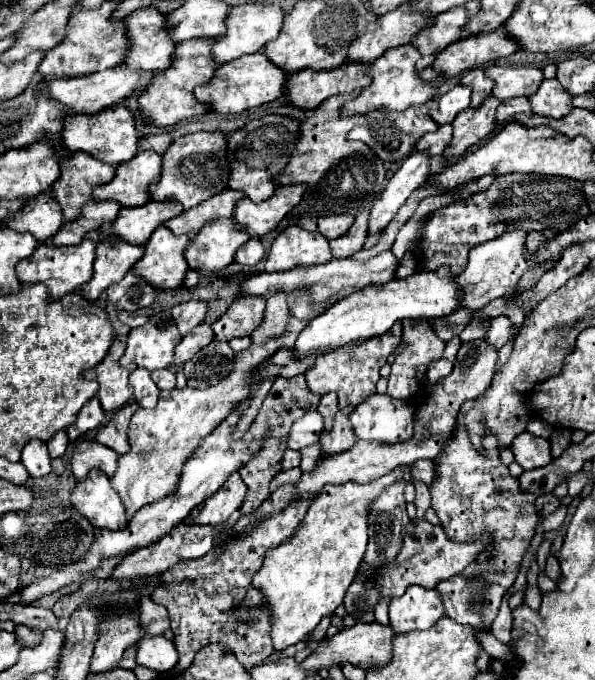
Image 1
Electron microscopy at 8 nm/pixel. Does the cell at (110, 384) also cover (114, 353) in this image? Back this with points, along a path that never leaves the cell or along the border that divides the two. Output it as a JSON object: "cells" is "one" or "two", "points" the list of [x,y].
{"cells":"one","points":[[106,368]]}

